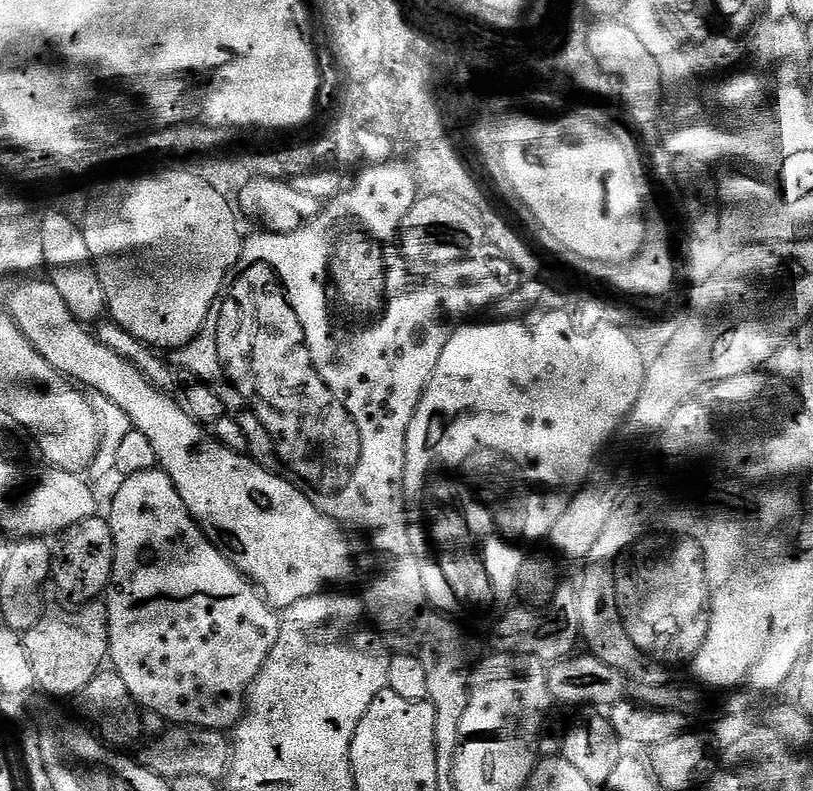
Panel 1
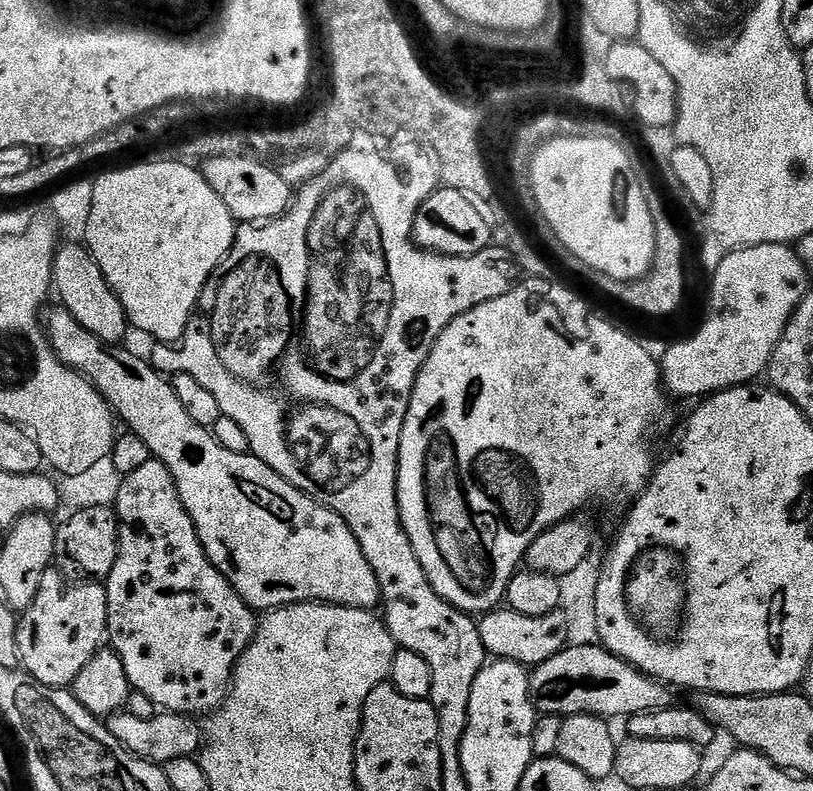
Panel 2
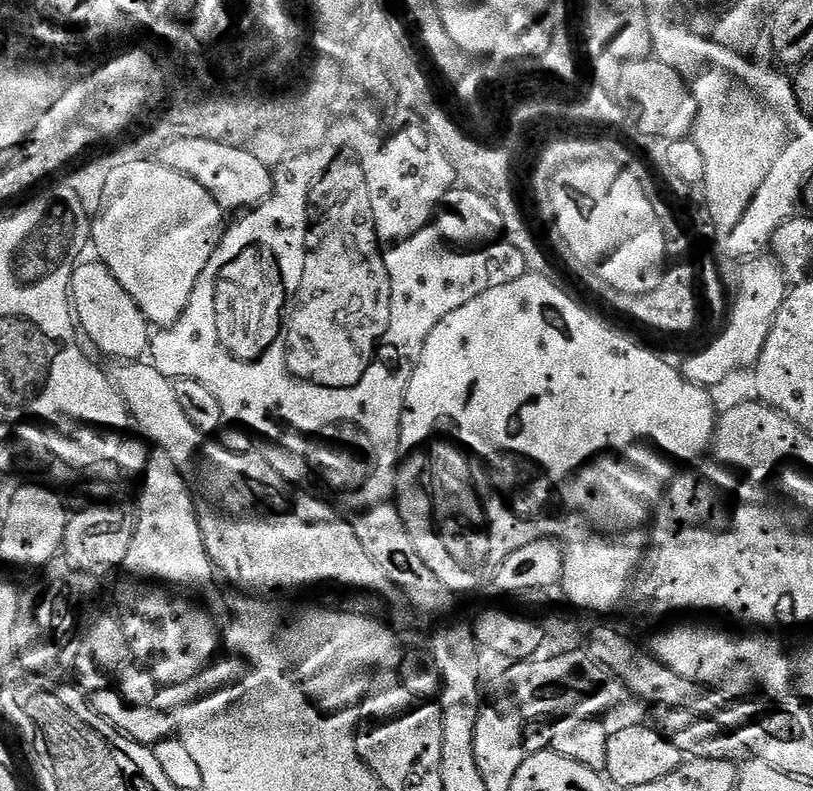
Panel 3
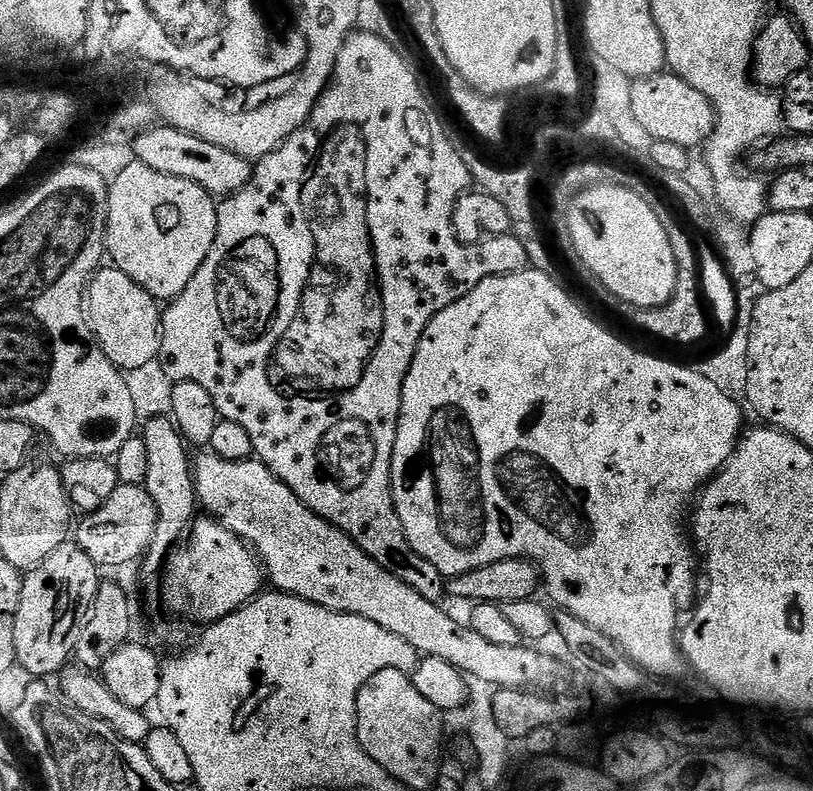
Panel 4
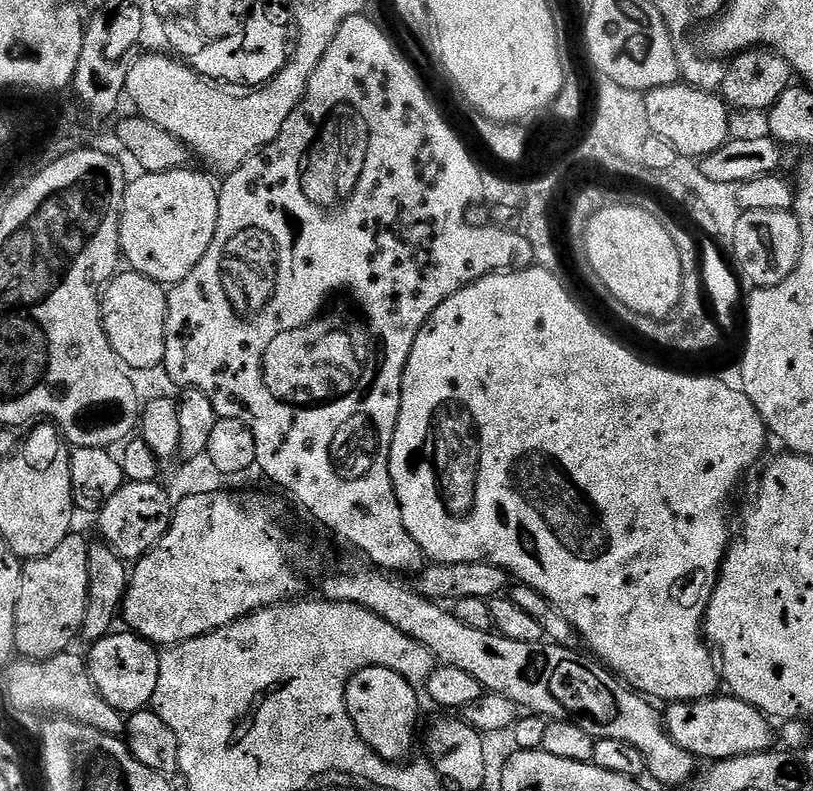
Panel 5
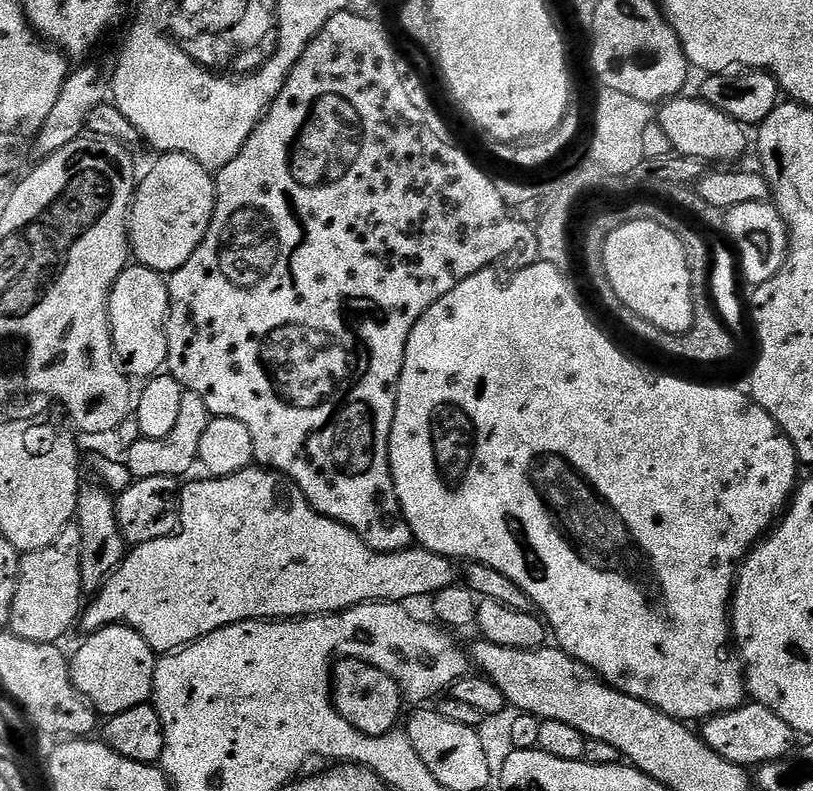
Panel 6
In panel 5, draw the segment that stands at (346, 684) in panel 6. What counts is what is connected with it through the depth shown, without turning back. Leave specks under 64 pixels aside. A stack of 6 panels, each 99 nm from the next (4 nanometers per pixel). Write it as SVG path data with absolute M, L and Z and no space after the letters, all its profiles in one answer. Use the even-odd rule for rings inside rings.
M363 668L350 678L346 686L346 706L356 723L362 742L366 742L382 758L404 762L416 740L416 723L420 720L417 689L402 674L386 668Z

